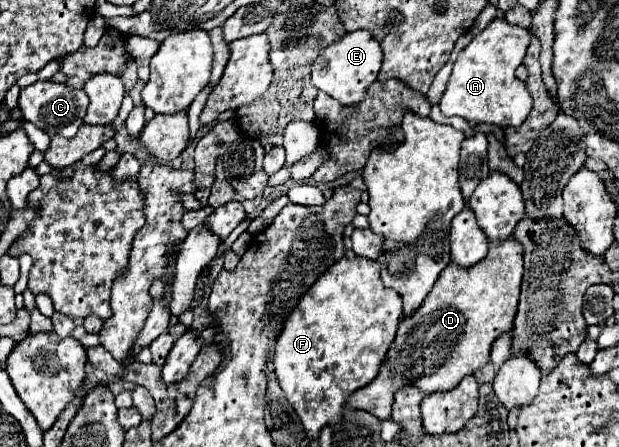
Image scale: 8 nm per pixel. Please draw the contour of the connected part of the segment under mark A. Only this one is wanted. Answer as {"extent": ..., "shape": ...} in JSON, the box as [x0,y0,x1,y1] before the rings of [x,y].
{"extent":[440,19,532,129],"shape":[[[494,19],[458,55],[448,89],[440,101],[441,112],[447,117],[460,116],[468,121],[494,123],[502,129],[520,127],[532,111],[532,97],[514,71],[524,61],[530,37],[526,27],[510,25],[506,19]]]}

